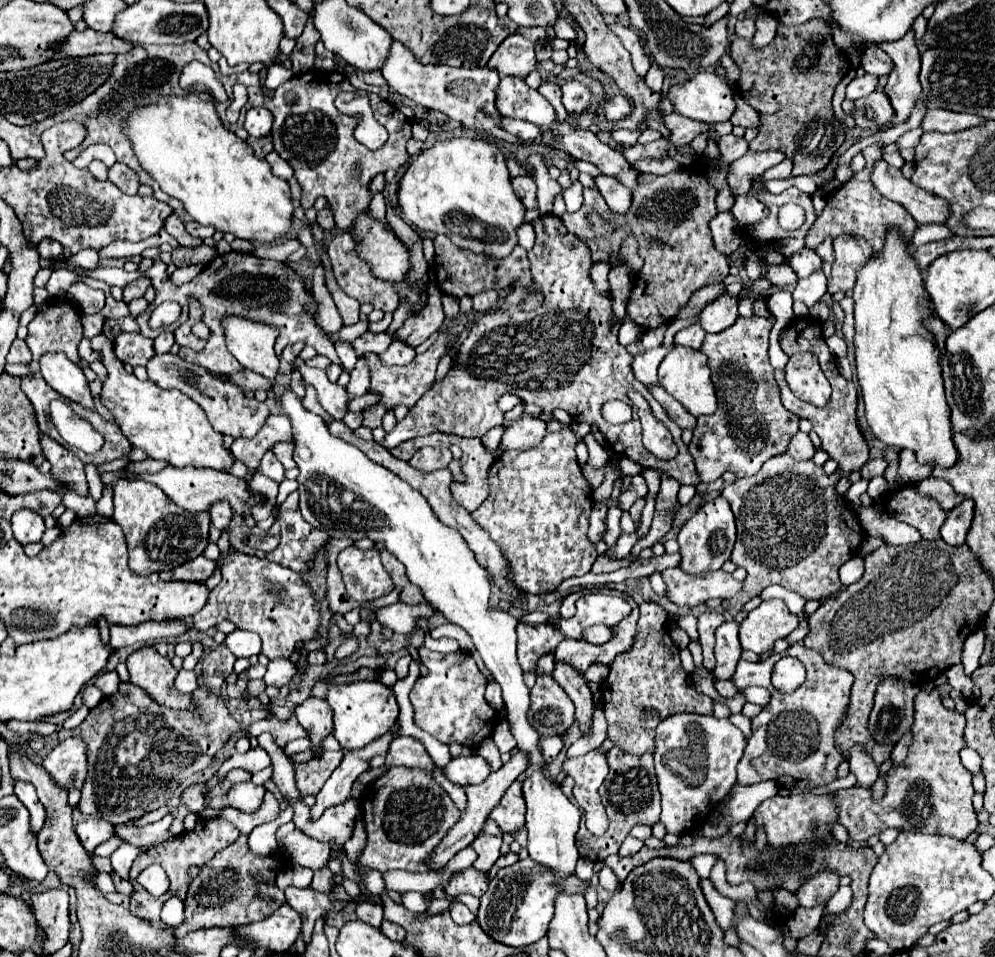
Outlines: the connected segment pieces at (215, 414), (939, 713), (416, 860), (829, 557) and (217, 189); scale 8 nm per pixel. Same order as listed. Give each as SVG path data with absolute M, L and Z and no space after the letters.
M175 354L153 356L147 364L147 374L149 374L149 380L155 382L159 388L177 388L183 394L187 394L193 402L197 402L207 414L213 430L221 432L223 436L253 438L265 426L265 420L269 418L269 408L265 402L245 398L245 394L231 382L213 378L203 366L189 364Z
M933 688L933 692L921 690L915 698L913 744L909 746L907 758L885 774L885 796L871 800L871 788L863 786L833 792L839 808L839 824L847 828L849 838L861 842L887 828L897 828L925 834L951 834L965 840L977 830L979 822L971 804L971 772L959 760L959 750L965 748L963 728L965 716L943 708L939 688Z
M393 766L375 780L375 786L369 784L363 794L361 812L367 844L361 850L357 862L359 866L379 872L427 872L425 860L461 816L453 800L425 770L407 766Z
M779 454L767 460L757 474L739 478L723 488L721 494L729 500L737 524L737 542L731 560L747 570L747 578L743 582L741 592L723 602L723 608L731 616L735 616L753 596L759 596L771 584L785 586L793 592L799 592L807 600L821 602L841 590L837 570L843 562L857 554L863 530L857 516L853 516L853 506L849 506L845 496L837 494L835 486L839 478L839 472L827 476L823 468L817 466L813 460L795 462L789 454Z
M189 92L185 96L159 96L155 104L135 108L123 124L127 140L131 140L133 154L141 168L157 180L161 190L183 202L187 214L203 224L213 226L219 232L231 232L235 238L251 240L255 244L271 244L279 240L291 228L293 204L289 186L285 180L275 178L265 160L257 158L249 144L229 132L219 120L213 98L207 92Z

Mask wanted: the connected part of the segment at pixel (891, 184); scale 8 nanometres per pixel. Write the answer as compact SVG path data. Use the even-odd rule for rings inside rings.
M885 160L875 164L871 180L881 196L899 202L917 224L945 224L951 216L951 206L947 200L921 190L907 180L901 170L891 168Z

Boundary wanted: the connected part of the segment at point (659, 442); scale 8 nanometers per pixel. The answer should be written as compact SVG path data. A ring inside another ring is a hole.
M629 391L628 397L638 407L639 419L643 426L643 446L647 448L647 452L651 452L659 460L675 458L677 446L673 444L669 430L659 420L655 420L655 416L651 414L647 400L636 391Z

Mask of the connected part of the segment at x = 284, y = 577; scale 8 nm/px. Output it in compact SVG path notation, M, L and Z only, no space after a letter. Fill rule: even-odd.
M229 550L229 554L219 560L223 564L223 578L217 588L211 590L205 608L193 616L193 626L197 630L205 632L221 620L231 620L239 630L257 632L263 640L261 652L271 660L281 656L289 658L297 642L321 638L321 604L315 600L311 586L301 578L301 574L281 564L273 564L269 560L247 556L235 550Z

